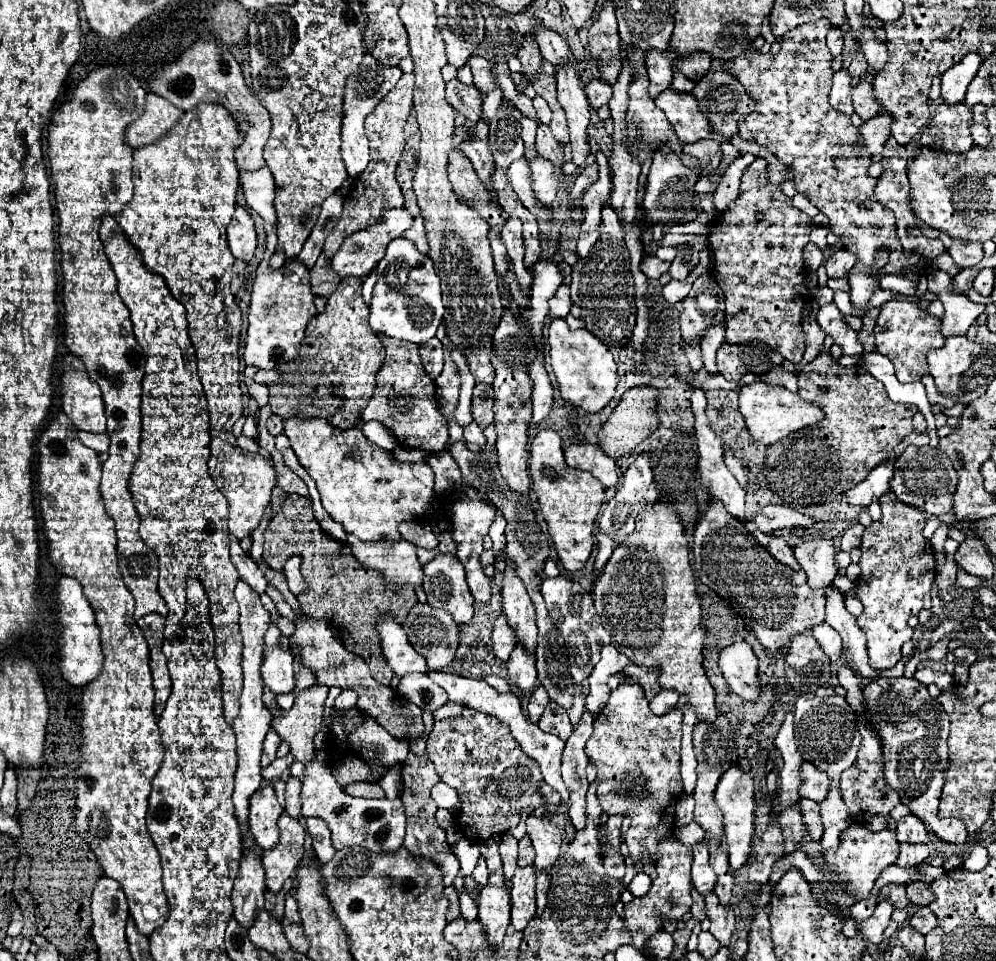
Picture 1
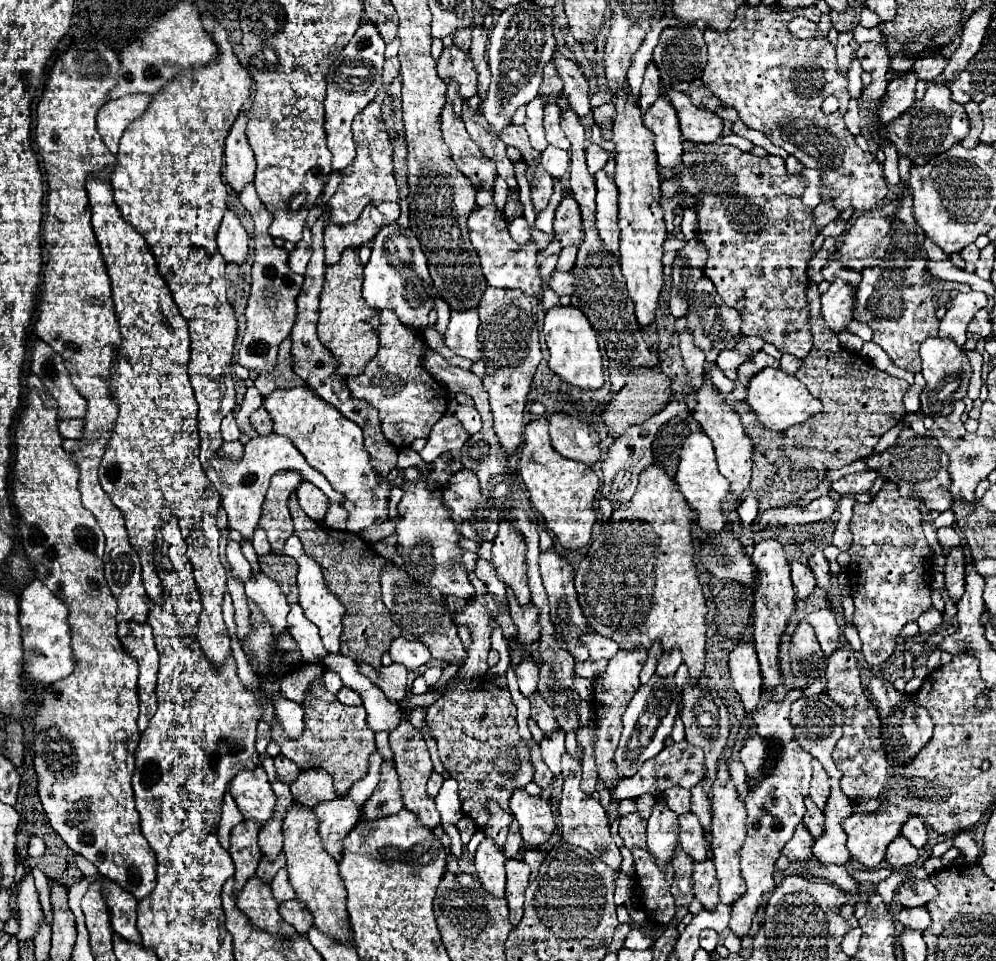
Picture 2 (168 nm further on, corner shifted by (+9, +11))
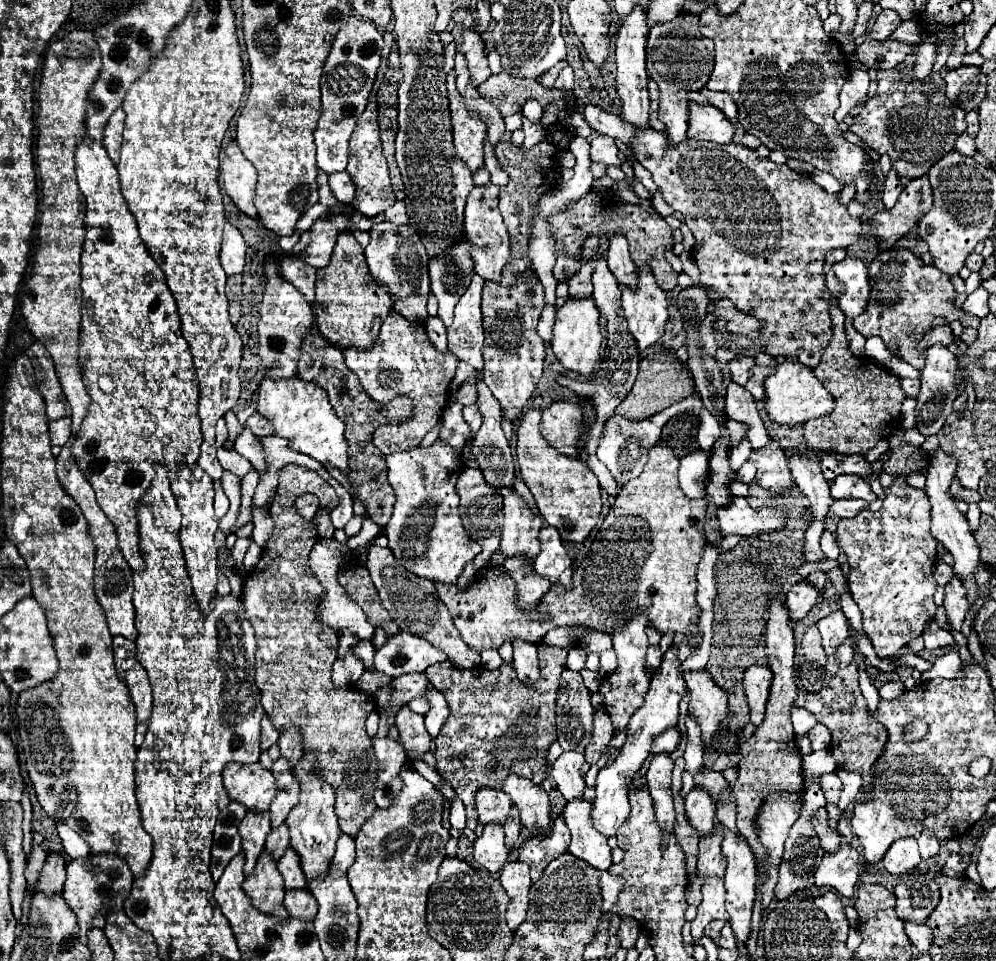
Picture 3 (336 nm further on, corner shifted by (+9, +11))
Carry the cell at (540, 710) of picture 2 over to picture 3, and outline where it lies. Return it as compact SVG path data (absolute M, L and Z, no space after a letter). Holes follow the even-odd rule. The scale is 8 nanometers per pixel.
M540 644L538 648L540 648L540 680L534 686L524 686L516 678L512 664L502 664L498 670L484 670L482 666L472 668L472 670L460 670L460 668L454 668L450 662L438 662L438 664L426 668L426 672L424 672L428 676L428 680L444 694L444 698L448 700L448 706L450 706L450 716L444 722L440 734L436 736L436 754L434 754L436 770L446 782L450 782L454 792L464 802L470 830L476 830L476 826L478 826L475 796L480 788L488 786L488 788L500 790L502 782L510 774L528 778L534 784L542 784L542 780L546 778L546 754L538 754L538 752L532 754L532 750L546 750L546 746L556 740L554 694L558 690L558 676L566 668L568 650L550 648L548 644Z

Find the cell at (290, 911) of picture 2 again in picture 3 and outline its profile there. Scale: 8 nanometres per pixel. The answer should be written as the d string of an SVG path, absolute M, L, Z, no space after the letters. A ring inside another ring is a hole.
M306 888L298 892L286 892L284 906L292 918L300 918L300 920L314 920L318 908L314 896L306 892Z

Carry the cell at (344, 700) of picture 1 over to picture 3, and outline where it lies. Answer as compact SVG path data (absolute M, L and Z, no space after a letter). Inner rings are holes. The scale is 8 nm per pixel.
M366 670L364 674L360 676L360 680L354 684L354 688L356 688L358 692L364 692L364 694L372 696L380 686L384 686L384 684L388 684L392 680L392 678L382 674L381 672Z

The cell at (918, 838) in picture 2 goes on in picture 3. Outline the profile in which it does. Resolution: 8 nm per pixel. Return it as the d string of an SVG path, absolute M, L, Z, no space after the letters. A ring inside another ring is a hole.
M922 830L922 834L918 836L918 846L920 846L920 854L922 854L922 858L926 860L926 858L932 858L932 856L938 852L940 842L938 842L938 838L934 836L934 832L930 832L930 830Z

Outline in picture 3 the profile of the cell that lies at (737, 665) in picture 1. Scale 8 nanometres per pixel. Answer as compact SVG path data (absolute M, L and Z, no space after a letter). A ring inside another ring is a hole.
M754 664L744 670L744 694L750 706L750 722L754 726L762 722L768 690L770 690L770 670L766 666Z

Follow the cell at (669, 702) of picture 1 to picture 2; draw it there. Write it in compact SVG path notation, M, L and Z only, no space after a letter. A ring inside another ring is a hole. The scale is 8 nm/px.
M664 652L662 658L658 660L658 668L656 668L656 674L658 676L670 676L678 670L682 658L680 658L680 652Z

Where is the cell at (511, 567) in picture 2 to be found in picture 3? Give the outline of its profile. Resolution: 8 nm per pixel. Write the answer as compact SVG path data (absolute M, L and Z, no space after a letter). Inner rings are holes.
M502 490L504 498L504 526L500 538L500 552L504 556L522 556L528 564L538 556L538 532L544 520L534 516L516 492Z

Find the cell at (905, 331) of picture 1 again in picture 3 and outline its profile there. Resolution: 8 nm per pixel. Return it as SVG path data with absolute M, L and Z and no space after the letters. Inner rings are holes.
M896 248L876 254L870 262L868 276L870 302L866 310L854 320L854 328L862 336L880 336L894 356L918 370L924 368L924 352L918 350L918 344L926 336L926 332L932 330L932 320L936 316L944 316L948 322L960 320L964 326L972 328L980 326L980 318L956 310L954 300L958 292L950 284L950 278L938 272L936 266L926 266L922 258L908 248Z

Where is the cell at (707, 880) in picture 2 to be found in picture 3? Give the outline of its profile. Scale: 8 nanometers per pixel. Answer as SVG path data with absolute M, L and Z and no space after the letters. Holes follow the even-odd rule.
M716 826L706 840L700 840L700 852L698 852L698 876L702 880L708 878L722 878L726 870L726 860L720 850L722 842L722 828Z

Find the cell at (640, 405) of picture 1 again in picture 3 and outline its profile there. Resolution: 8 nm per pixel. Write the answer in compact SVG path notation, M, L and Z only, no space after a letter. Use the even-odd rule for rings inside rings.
M668 350L652 352L644 360L640 360L638 378L636 378L630 394L622 400L622 404L618 404L616 414L624 416L628 420L644 420L664 408L672 406L674 402L686 398L690 392L692 392L692 378L688 376L686 368L678 362L678 358Z

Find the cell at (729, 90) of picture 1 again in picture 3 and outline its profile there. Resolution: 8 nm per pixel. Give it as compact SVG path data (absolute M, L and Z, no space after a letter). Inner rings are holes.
M702 88L700 94L706 96L708 102L712 106L716 106L728 120L738 120L738 108L736 108L736 104L734 104L730 94L726 94L726 92L712 92L708 88Z

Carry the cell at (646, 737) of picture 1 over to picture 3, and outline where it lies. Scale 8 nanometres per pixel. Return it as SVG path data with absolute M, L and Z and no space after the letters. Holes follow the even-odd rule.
M634 616L626 628L620 628L612 636L614 652L618 656L618 668L602 680L598 692L604 698L604 708L606 708L608 716L612 718L612 726L614 726L616 734L620 734L626 728L630 712L634 712L634 708L638 708L638 704L642 704L642 696L646 694L646 688L650 684L648 672L646 672L646 650L648 650L646 626L648 626L646 616Z

